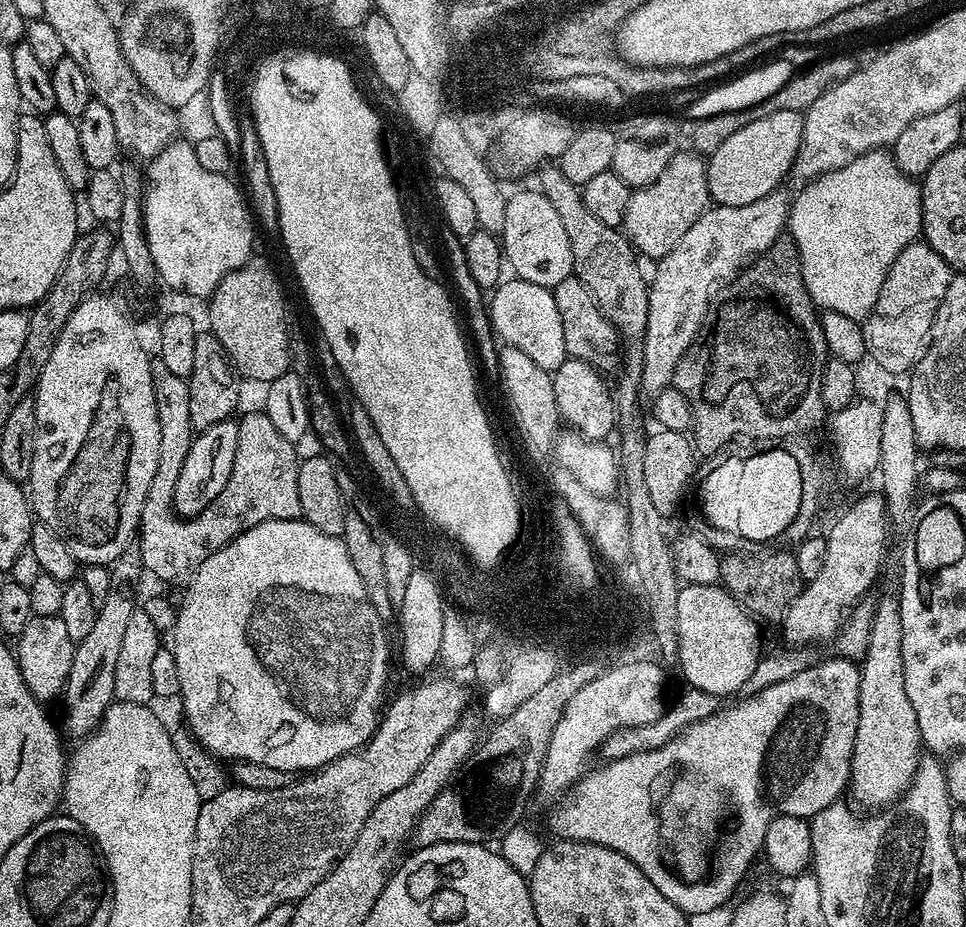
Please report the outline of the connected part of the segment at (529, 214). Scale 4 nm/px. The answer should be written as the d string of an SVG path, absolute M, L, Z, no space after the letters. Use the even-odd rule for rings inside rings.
M540 190L534 192L516 192L508 196L506 206L506 226L502 233L502 247L507 267L512 268L517 277L526 282L534 282L534 286L556 288L567 276L573 275L574 259L570 250L570 241L566 229L562 226L557 211L551 206Z

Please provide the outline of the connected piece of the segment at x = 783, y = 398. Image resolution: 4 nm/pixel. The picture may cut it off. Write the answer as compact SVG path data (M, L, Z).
M781 238L764 253L763 256L757 256L735 280L727 281L719 289L718 295L713 299L704 324L700 328L700 333L696 340L682 354L678 366L672 375L672 384L679 392L688 398L692 407L692 427L694 435L694 444L701 453L716 452L723 444L731 442L735 436L761 436L764 442L784 442L787 436L800 436L803 432L812 432L824 420L826 409L822 402L822 374L824 365L828 363L828 347L826 338L822 334L822 326L818 319L818 308L813 303L807 286L803 282L803 274L800 269L799 251L791 239Z

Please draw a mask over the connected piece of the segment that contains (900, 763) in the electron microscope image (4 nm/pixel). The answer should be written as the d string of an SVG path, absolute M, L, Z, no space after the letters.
M880 600L874 604L872 625L868 631L866 654L858 664L858 730L852 751L850 796L868 810L883 810L896 803L912 784L922 755L918 718L910 698L906 698L902 670L902 618L900 601Z

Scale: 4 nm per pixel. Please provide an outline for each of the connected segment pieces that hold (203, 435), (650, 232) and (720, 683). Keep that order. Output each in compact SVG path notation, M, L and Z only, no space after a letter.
M229 418L222 422L214 422L214 426L201 428L193 435L192 445L186 454L186 462L182 462L182 470L178 473L178 483L174 486L174 506L172 511L181 518L191 518L202 514L222 490L226 490L226 482L230 482L230 470L234 470L234 454L238 454L239 423Z
M677 151L676 155L670 158L666 170L662 170L662 174L658 174L658 178L650 186L635 189L629 195L622 228L641 257L664 256L709 207L705 157L695 151L687 151Z
M684 584L676 603L675 647L680 650L680 668L691 687L717 698L739 693L762 655L761 625L731 595L735 596L720 584Z

